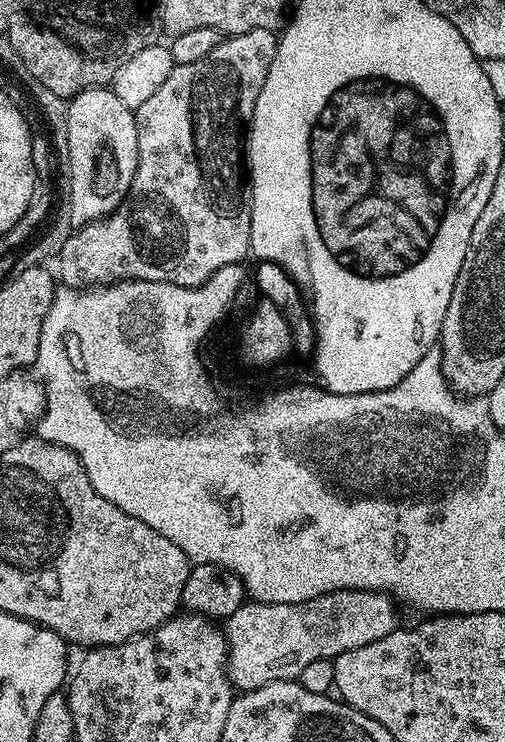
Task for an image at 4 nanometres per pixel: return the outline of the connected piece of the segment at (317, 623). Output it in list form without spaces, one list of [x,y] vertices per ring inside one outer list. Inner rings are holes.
[[[343,588],[337,592],[327,592],[318,598],[310,598],[306,602],[298,602],[297,604],[261,604],[259,602],[246,602],[241,608],[234,610],[234,614],[228,616],[222,628],[223,634],[228,640],[228,679],[240,690],[266,686],[266,682],[296,680],[302,674],[302,670],[306,670],[306,666],[310,666],[310,662],[332,660],[337,656],[341,656],[346,650],[358,650],[358,646],[366,646],[370,642],[378,642],[378,638],[386,638],[386,634],[396,631],[398,627],[396,608],[398,609],[397,601],[389,596],[387,592],[371,592],[370,590],[358,590],[357,588]]]

